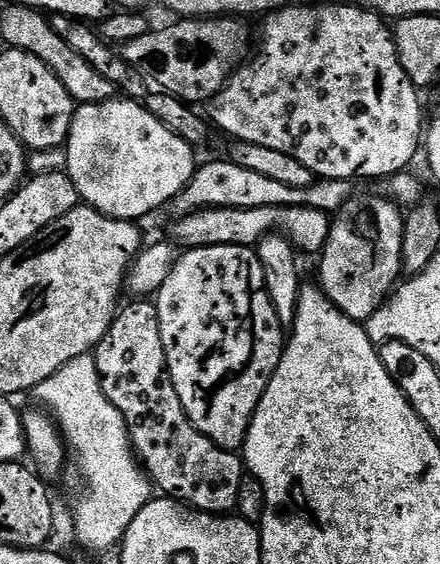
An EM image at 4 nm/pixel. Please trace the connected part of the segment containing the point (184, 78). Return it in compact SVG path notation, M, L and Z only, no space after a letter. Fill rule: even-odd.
M179 18L174 22L176 24L167 24L156 32L155 29L149 30L141 34L141 38L133 38L133 42L122 45L122 58L158 91L173 94L186 105L206 105L214 100L235 69L248 59L247 43L253 40L253 36L247 33L243 25L246 23L239 18Z

